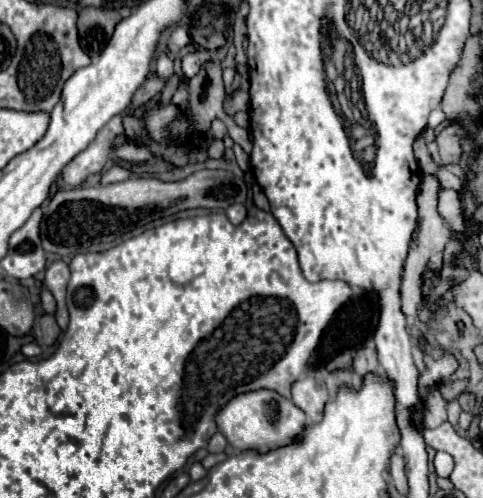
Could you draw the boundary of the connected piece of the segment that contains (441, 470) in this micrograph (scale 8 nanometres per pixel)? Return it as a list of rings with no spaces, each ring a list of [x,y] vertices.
[[[436,452],[436,456],[434,456],[434,468],[436,468],[438,476],[448,478],[452,474],[452,468],[454,468],[452,456],[448,452]]]

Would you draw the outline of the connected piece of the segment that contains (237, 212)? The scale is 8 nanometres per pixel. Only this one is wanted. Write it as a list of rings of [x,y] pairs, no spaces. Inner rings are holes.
[[[232,204],[232,206],[226,210],[226,216],[228,216],[228,220],[230,220],[234,226],[238,226],[238,224],[246,218],[246,208],[244,208],[242,204]]]

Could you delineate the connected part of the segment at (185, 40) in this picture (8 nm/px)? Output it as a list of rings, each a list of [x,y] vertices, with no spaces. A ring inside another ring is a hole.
[[[178,26],[178,28],[170,34],[170,38],[168,38],[168,48],[170,48],[172,52],[178,52],[178,50],[186,48],[188,44],[190,44],[188,32],[186,32],[186,28],[182,28],[182,26]]]

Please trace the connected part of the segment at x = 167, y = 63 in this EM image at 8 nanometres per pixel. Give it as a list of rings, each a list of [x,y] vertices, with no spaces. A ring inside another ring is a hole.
[[[160,54],[158,56],[158,60],[156,60],[156,74],[160,74],[160,76],[164,76],[166,80],[172,76],[172,72],[174,72],[174,68],[172,68],[172,60],[168,60],[168,56],[166,54]]]

